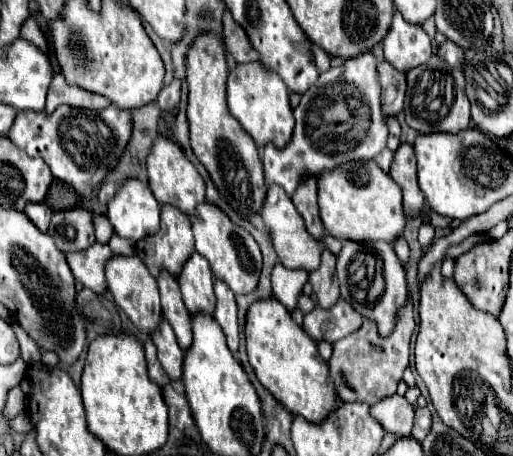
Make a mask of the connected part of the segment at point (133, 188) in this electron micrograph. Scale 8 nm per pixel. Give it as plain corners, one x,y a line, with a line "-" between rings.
125,179
115,197
107,203
105,217
111,221
115,233
129,241
139,241
157,233
159,203
153,199
149,185
139,179

